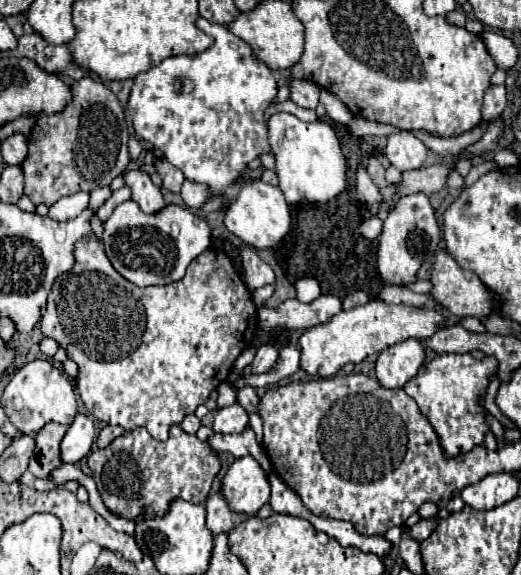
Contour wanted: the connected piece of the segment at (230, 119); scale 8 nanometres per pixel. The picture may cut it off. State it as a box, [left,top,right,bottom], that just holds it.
[127,17,277,205]

